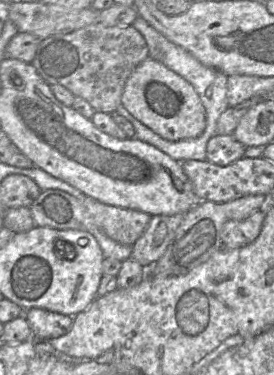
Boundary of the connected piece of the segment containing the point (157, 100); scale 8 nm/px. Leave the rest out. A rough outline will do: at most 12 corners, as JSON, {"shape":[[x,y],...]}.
{"shape":[[147,57],[123,106],[169,141],[198,138],[206,109],[194,87]]}

